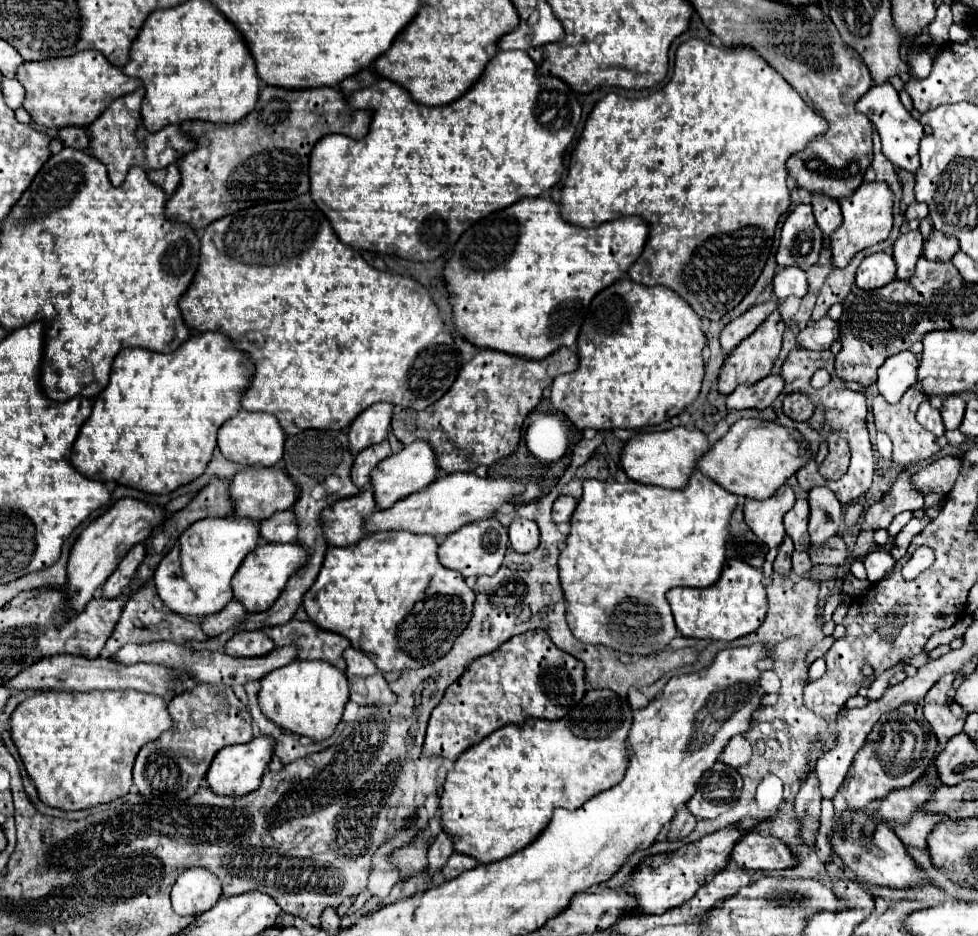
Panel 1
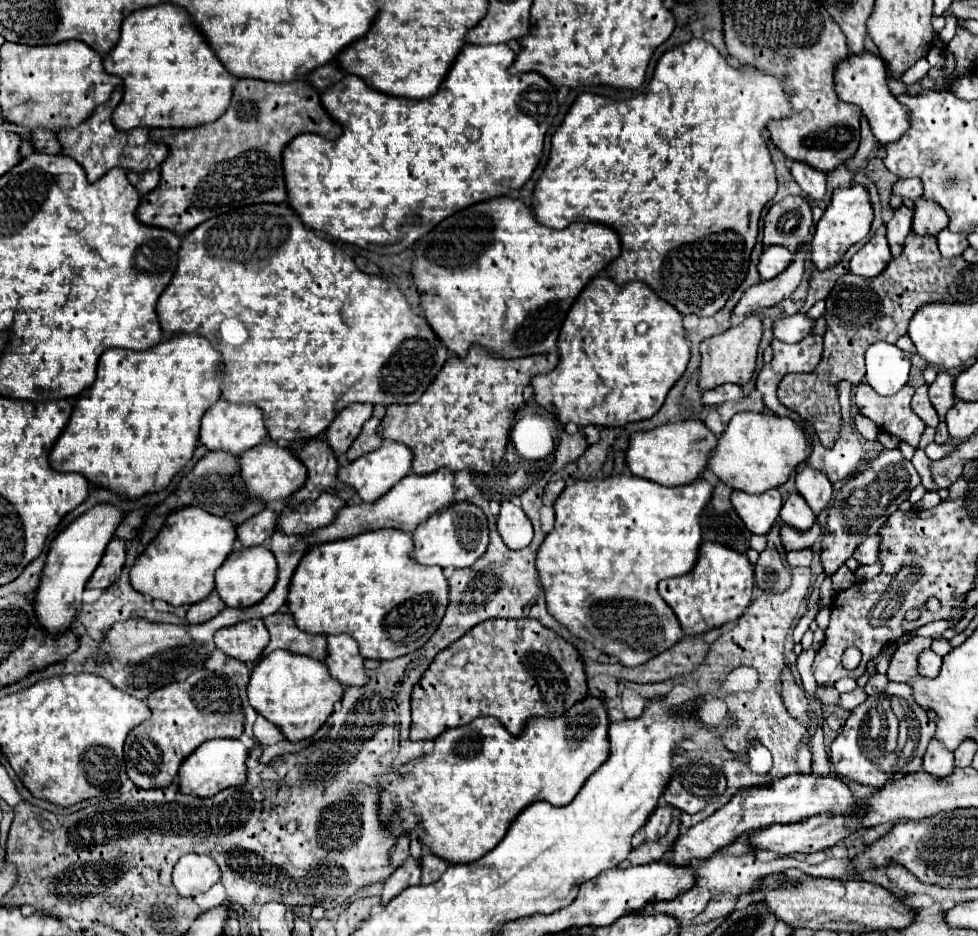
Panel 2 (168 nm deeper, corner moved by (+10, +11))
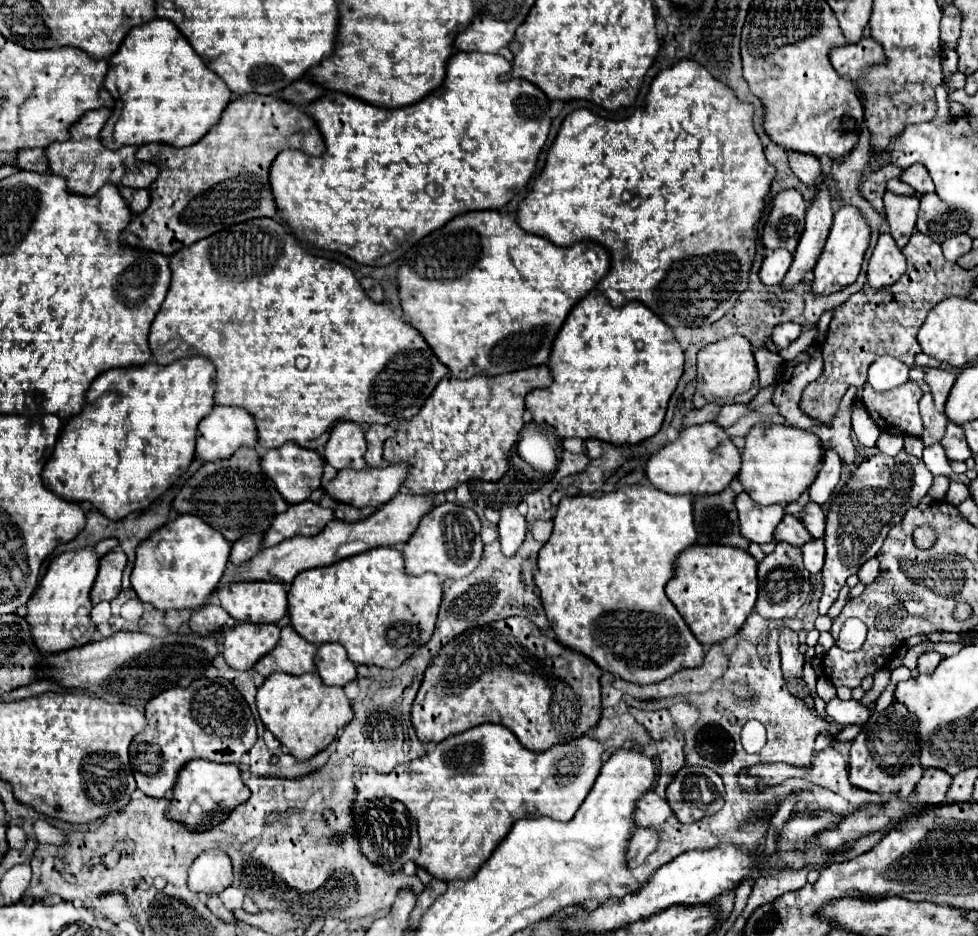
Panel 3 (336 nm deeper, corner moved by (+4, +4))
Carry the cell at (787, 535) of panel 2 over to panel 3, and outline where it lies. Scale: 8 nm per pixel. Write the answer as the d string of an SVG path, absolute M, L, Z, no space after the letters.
M786 515L780 525L774 531L774 539L776 541L788 541L792 547L802 547L804 543L812 541L812 535L804 529L804 525L800 525L800 519Z

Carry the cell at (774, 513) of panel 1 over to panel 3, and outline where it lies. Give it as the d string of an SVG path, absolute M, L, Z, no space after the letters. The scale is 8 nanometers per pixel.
M740 493L736 497L736 511L740 517L740 533L754 543L770 543L774 539L774 529L784 517L782 505L762 507L754 503L748 493Z

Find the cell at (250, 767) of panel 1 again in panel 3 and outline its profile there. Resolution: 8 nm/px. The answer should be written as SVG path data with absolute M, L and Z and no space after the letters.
M196 759L184 765L184 769L178 775L174 797L168 807L168 817L172 817L174 821L182 821L192 831L206 831L224 821L228 813L248 797L250 789L244 785L238 765L220 765L214 761Z

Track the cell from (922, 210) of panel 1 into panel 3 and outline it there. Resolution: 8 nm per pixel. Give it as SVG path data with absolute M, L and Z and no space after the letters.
M912 165L908 167L902 177L900 177L902 183L908 183L916 193L924 195L924 193L934 193L934 183L928 175L928 171L924 171L922 165Z

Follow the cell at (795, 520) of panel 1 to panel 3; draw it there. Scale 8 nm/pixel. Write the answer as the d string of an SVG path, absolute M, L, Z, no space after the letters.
M808 501L804 505L804 515L802 515L802 525L810 531L810 535L814 539L820 539L824 537L824 525L826 525L826 517L822 513L822 507Z

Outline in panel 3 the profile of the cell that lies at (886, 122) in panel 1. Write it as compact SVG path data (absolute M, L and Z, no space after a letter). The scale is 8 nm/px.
M864 37L856 45L844 45L844 47L832 49L830 61L832 61L832 67L842 77L850 77L854 81L858 93L862 93L860 77L866 73L868 67L884 65L886 63L886 55L884 55L882 47L874 39Z

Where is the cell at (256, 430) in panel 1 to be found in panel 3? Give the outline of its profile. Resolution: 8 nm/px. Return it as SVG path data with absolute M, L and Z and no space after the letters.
M214 407L198 425L196 457L202 461L220 461L240 447L254 449L258 429L254 417L240 407Z

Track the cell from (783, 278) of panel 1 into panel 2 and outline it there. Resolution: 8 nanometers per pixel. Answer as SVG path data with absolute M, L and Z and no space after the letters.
M770 246L762 252L760 262L758 262L758 272L762 276L762 280L772 280L776 278L782 270L786 270L786 266L792 262L792 254L782 248L782 246Z

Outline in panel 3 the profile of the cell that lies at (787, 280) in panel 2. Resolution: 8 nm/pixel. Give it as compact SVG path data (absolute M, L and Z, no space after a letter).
M820 185L820 193L814 199L814 203L806 211L806 229L802 233L802 239L794 251L794 261L792 267L788 269L782 287L784 289L794 289L806 275L806 271L812 271L822 247L826 243L828 231L832 227L832 197L826 189L826 185Z

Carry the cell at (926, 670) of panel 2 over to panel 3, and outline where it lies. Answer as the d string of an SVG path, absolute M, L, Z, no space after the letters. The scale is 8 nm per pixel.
M928 651L928 653L924 653L924 655L918 657L918 671L920 673L932 673L938 667L940 661L942 661L942 655L940 653Z

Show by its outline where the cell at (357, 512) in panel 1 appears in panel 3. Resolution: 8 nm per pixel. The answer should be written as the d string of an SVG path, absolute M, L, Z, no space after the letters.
M312 501L290 505L288 511L280 513L280 517L276 517L272 527L266 531L264 547L274 547L284 539L296 535L316 535L332 519L334 519L332 509L324 509Z

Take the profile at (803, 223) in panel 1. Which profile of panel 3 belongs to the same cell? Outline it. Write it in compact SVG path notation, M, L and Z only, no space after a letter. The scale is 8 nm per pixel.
M796 189L778 193L764 227L764 245L768 249L784 247L794 253L804 231L804 213L806 203Z

